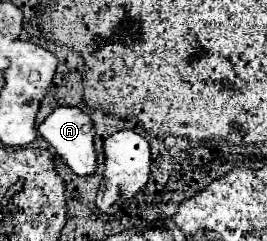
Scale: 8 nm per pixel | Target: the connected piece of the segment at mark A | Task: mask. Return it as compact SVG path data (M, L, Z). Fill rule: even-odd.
M56 107L40 125L38 133L54 147L56 155L62 159L66 167L70 167L76 175L90 175L96 169L96 153L94 153L94 127L92 121L78 107Z

